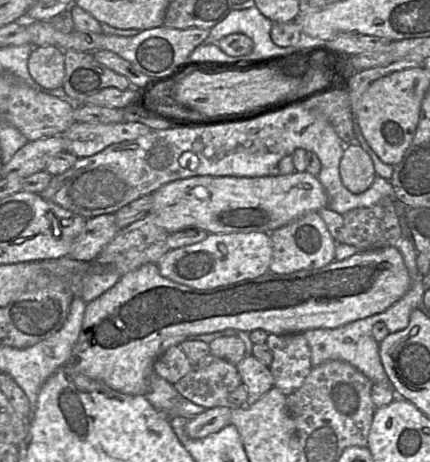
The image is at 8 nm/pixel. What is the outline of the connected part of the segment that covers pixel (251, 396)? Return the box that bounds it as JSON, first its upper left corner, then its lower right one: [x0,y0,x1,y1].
[236,355,274,403]

